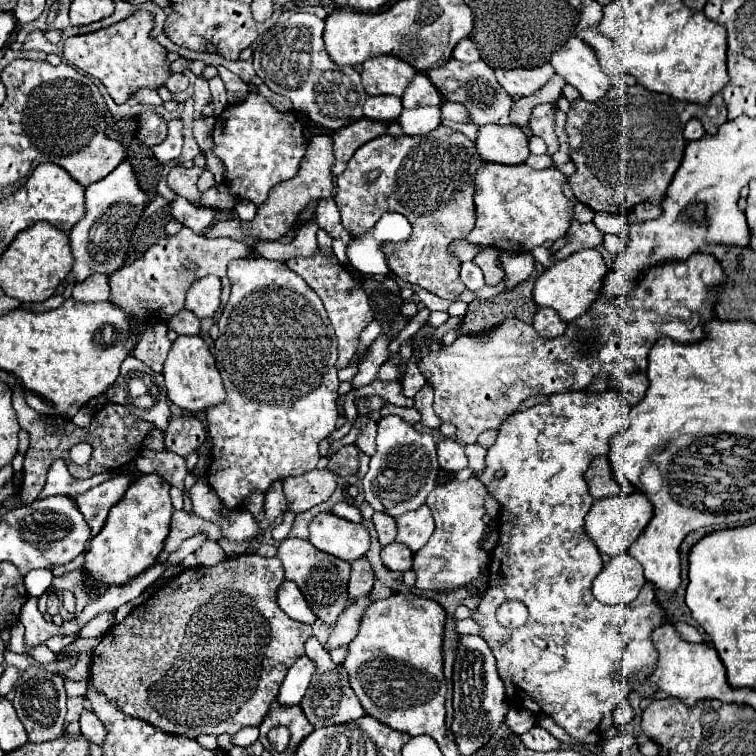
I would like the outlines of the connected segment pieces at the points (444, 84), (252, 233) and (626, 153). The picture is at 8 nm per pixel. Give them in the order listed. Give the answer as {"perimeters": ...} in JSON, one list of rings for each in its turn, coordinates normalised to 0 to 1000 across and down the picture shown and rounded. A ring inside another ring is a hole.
{"perimeters":[[[[595,75],[582,89],[569,91],[563,99],[569,102],[569,107],[577,112],[577,118],[582,120],[582,126],[590,134],[611,136],[622,147],[622,157],[630,165],[646,165],[646,163],[672,165],[675,163],[672,147],[677,142],[677,128],[661,115],[661,110],[656,110],[653,91],[648,86],[643,86],[638,78],[627,81],[627,83],[611,83],[611,81],[603,81],[601,75]]],[[[431,176],[413,181],[392,234],[386,234],[386,239],[376,239],[376,242],[360,247],[360,253],[354,255],[354,263],[341,274],[341,282],[331,295],[317,292],[317,290],[304,290],[304,292],[280,298],[280,316],[286,316],[286,313],[317,316],[336,329],[336,316],[368,319],[370,313],[376,313],[384,306],[384,300],[394,292],[394,284],[402,279],[402,274],[407,269],[421,266],[421,263],[431,263],[431,261],[439,258],[439,250],[442,250],[442,242],[439,242],[442,197],[439,197],[439,192],[442,192],[439,181],[431,179]]],[[[839,112],[839,115],[807,115],[804,123],[786,136],[762,131],[751,147],[749,179],[754,210],[762,218],[762,229],[751,234],[751,242],[765,266],[775,269],[786,279],[799,282],[828,282],[847,269],[862,269],[873,274],[878,269],[878,253],[886,247],[892,237],[889,229],[897,224],[902,213],[907,187],[902,187],[899,176],[907,160],[913,157],[926,157],[937,176],[947,176],[950,168],[963,157],[955,126],[944,126],[942,134],[937,134],[937,139],[923,139],[894,134],[878,123],[865,123],[852,118],[849,112]]]]}

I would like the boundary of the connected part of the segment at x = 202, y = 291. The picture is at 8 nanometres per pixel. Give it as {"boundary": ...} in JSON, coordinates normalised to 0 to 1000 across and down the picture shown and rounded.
{"boundary":[[[270,366],[254,374],[254,380],[246,388],[246,409],[257,411],[262,422],[283,419],[283,414],[291,406],[291,388],[294,377],[288,366]]]}

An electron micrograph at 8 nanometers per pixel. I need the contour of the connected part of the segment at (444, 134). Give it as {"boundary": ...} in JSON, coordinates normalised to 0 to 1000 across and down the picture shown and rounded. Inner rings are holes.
{"boundary":[[[582,165],[579,171],[574,171],[558,181],[540,181],[540,179],[497,181],[497,184],[481,189],[468,202],[468,208],[460,213],[460,221],[455,224],[455,229],[447,231],[447,255],[444,255],[442,266],[447,271],[452,298],[466,313],[476,313],[476,311],[487,308],[511,279],[526,279],[534,287],[540,287],[540,292],[545,295],[545,313],[534,321],[508,321],[505,324],[505,335],[511,337],[511,348],[513,348],[516,358],[540,374],[556,377],[563,385],[598,398],[616,380],[606,366],[608,345],[595,340],[593,324],[601,316],[614,316],[619,311],[619,306],[624,306],[624,300],[627,300],[630,287],[627,287],[627,266],[624,266],[624,258],[627,258],[624,242],[627,242],[627,231],[630,231],[635,216],[638,216],[638,208],[632,205],[630,192],[611,176],[606,176],[595,168],[587,168],[587,165]],[[489,226],[503,226],[503,231],[487,242],[484,231]]]}

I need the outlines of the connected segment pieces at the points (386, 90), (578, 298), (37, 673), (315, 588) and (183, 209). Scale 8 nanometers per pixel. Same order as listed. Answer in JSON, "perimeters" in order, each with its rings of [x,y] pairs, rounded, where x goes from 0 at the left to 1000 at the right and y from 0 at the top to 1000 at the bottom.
{"perimeters":[[[[503,73],[479,83],[479,112],[487,126],[532,128],[550,97],[553,94],[529,75]]],[[[772,329],[765,335],[757,335],[754,340],[735,345],[728,351],[709,372],[706,377],[706,398],[712,406],[730,406],[738,411],[738,417],[754,427],[765,419],[770,419],[796,390],[799,366],[804,361],[804,351],[799,340],[788,329]]],[[[56,880],[34,885],[21,903],[21,922],[16,930],[42,983],[71,980],[82,972],[87,948],[87,914],[85,914],[85,898],[79,893],[56,885]]],[[[376,713],[368,724],[368,739],[376,747],[376,758],[381,766],[386,766],[397,782],[402,784],[410,806],[415,813],[429,821],[431,827],[442,827],[447,813],[455,808],[460,790],[460,766],[463,766],[463,745],[452,742],[447,737],[439,737],[429,729],[421,729],[413,724],[405,713]]],[[[233,261],[228,266],[228,284],[238,290],[246,300],[251,300],[257,308],[270,308],[286,287],[286,276],[280,274],[259,274],[243,261]]]]}

